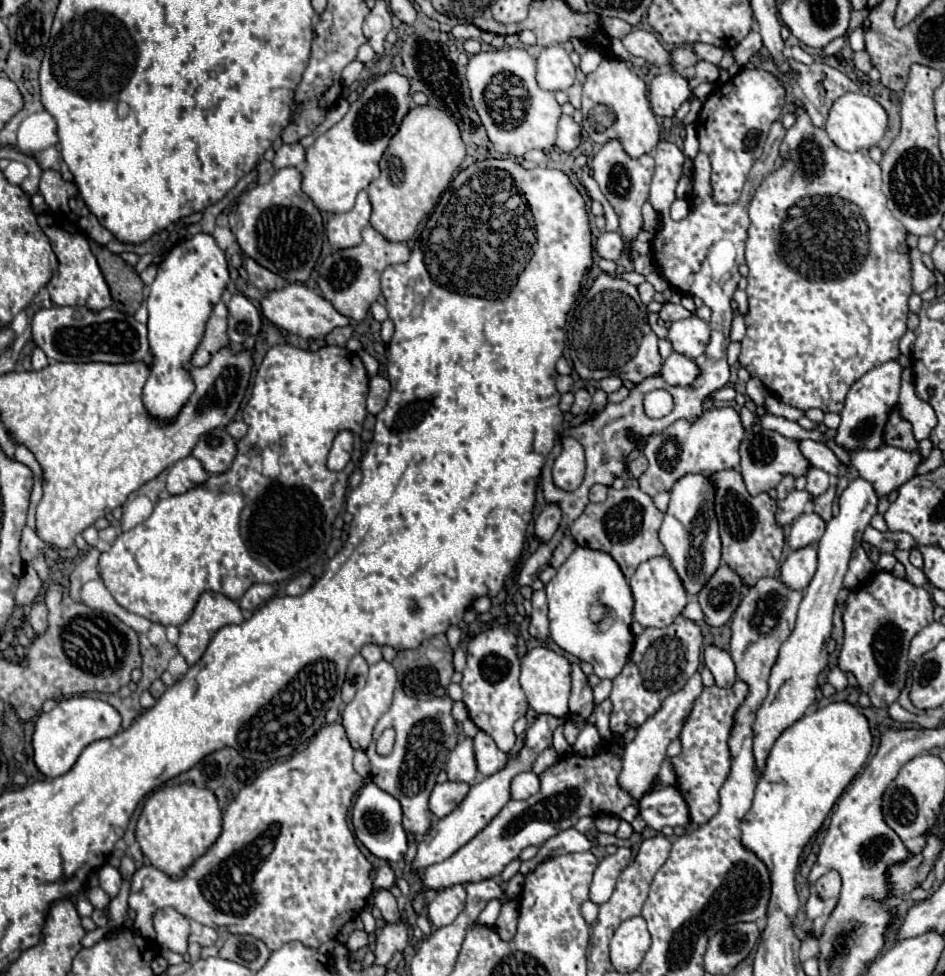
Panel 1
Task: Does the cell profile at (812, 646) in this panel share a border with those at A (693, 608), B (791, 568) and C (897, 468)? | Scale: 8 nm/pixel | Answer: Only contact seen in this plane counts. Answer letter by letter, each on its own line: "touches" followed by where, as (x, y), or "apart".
A: apart
B: touches (816, 566)
C: touches (871, 486)

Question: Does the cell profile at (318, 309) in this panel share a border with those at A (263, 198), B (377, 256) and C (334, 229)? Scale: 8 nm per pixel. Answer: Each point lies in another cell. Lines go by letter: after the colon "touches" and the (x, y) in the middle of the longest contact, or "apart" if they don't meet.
A: touches (293, 282)
B: touches (332, 305)
C: apart

